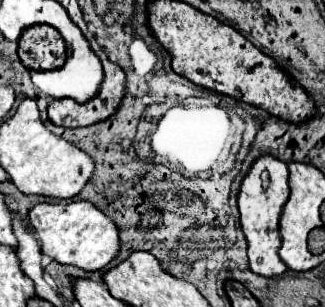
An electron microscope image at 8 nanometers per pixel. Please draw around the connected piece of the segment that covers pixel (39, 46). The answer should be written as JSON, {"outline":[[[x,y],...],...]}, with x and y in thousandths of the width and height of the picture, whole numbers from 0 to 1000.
{"outline":[[[102,81],[58,127],[58,186],[95,231],[182,225],[206,192],[206,153],[175,94]]]}

